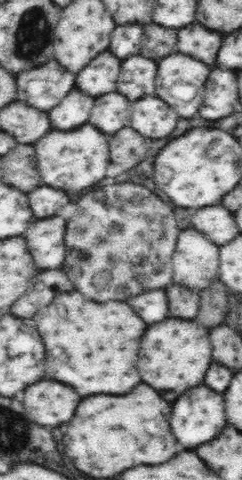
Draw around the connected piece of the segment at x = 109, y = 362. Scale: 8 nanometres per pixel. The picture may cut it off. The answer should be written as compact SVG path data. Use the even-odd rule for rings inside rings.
M68 292L68 294L58 294L54 302L34 314L36 328L44 340L46 346L46 372L50 378L64 382L80 396L90 396L90 394L126 394L130 392L136 384L140 384L140 372L138 372L138 346L140 346L140 336L146 330L146 324L142 318L138 318L132 308L124 302L92 302L84 300L82 294L78 292Z

